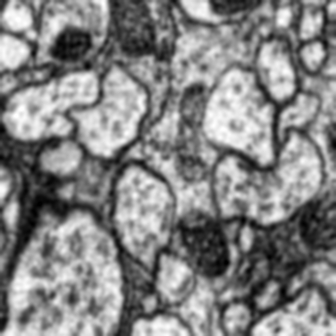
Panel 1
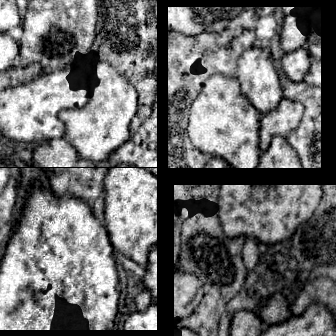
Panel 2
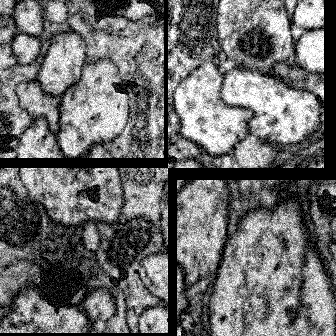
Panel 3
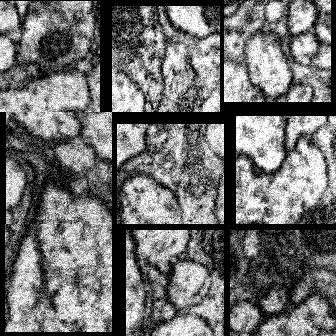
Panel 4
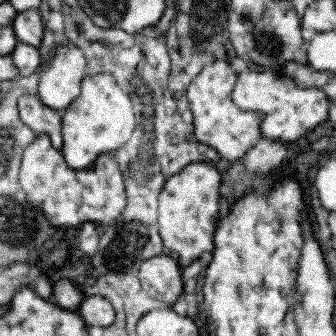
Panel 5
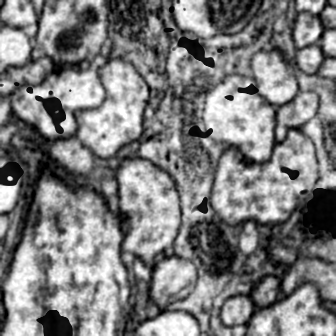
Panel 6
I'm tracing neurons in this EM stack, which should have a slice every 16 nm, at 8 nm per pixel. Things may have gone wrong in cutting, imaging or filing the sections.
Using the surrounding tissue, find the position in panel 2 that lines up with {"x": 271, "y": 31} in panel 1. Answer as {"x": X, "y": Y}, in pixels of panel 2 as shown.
{"x": 254, "y": 40}

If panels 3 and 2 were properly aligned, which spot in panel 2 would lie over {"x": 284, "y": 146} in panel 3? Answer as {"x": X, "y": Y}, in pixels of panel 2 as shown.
{"x": 27, "y": 143}

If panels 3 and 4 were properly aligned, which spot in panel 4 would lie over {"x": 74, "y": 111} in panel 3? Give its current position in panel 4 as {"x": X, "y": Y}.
{"x": 270, "y": 124}

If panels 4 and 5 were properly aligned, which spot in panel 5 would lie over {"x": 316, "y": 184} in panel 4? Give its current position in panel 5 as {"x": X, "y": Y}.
{"x": 30, "y": 181}

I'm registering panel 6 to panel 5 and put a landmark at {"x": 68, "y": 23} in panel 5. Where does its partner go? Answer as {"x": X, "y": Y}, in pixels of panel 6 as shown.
{"x": 268, "y": 27}

